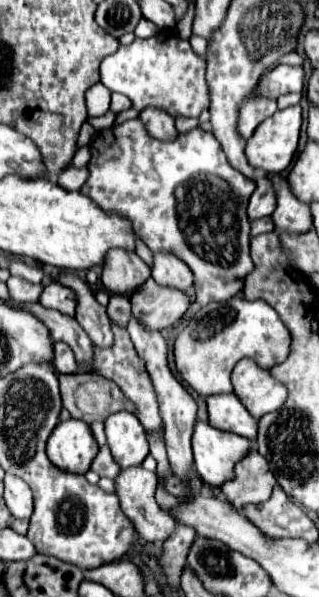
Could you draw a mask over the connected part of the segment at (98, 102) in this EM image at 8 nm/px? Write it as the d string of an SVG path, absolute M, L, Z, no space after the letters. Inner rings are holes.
M96 84L86 92L88 116L102 116L110 108L110 92L104 84Z

